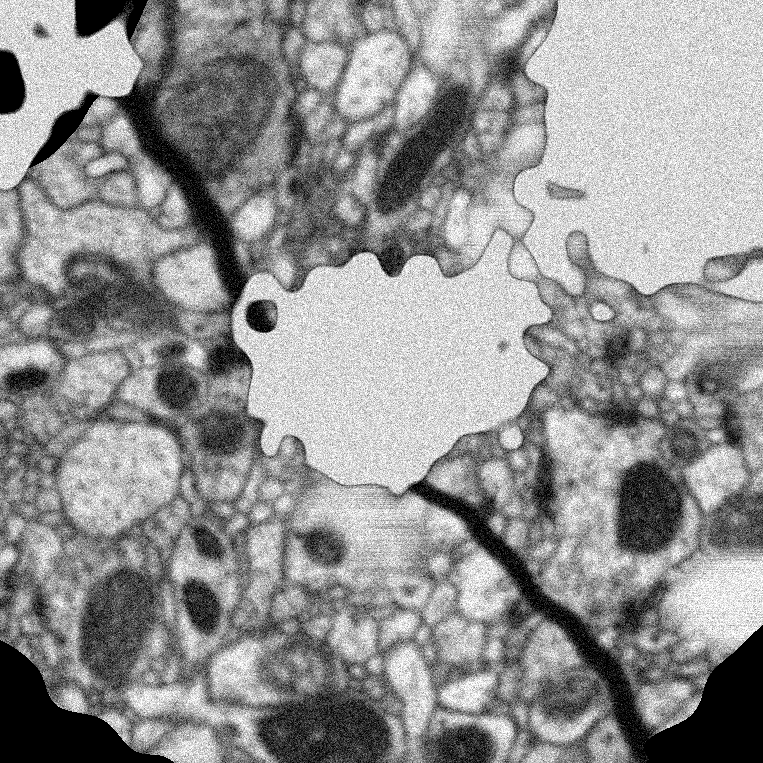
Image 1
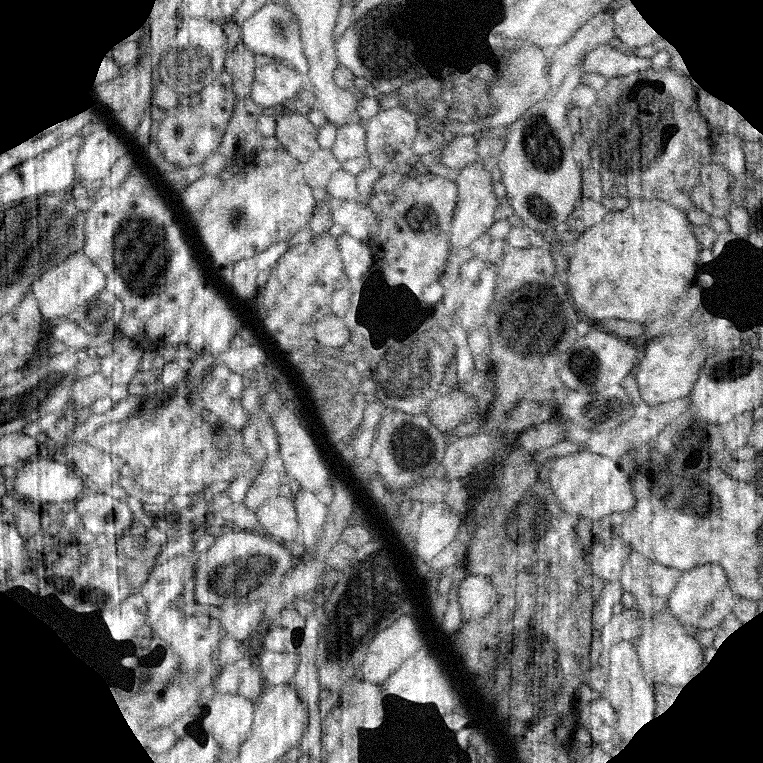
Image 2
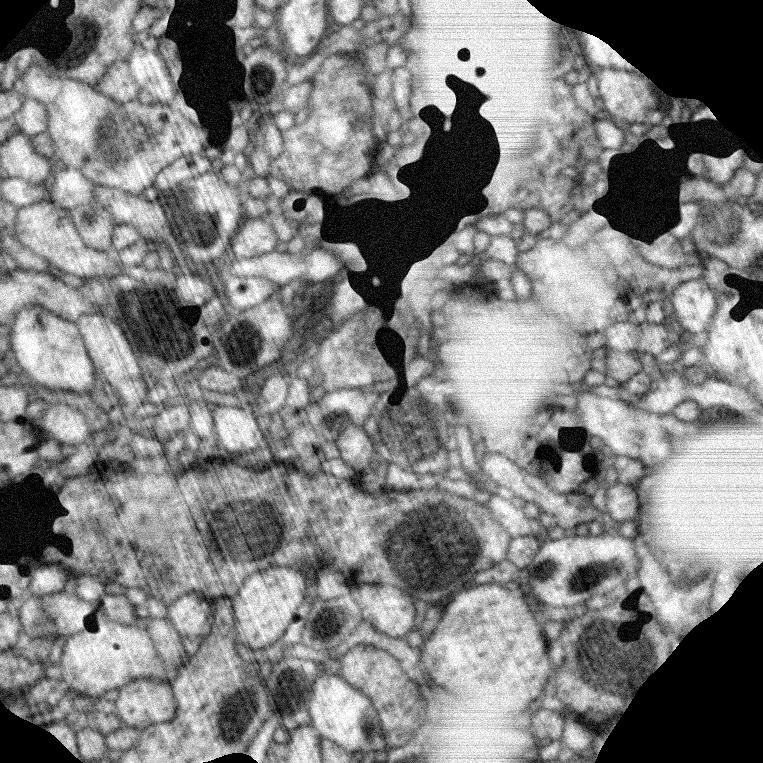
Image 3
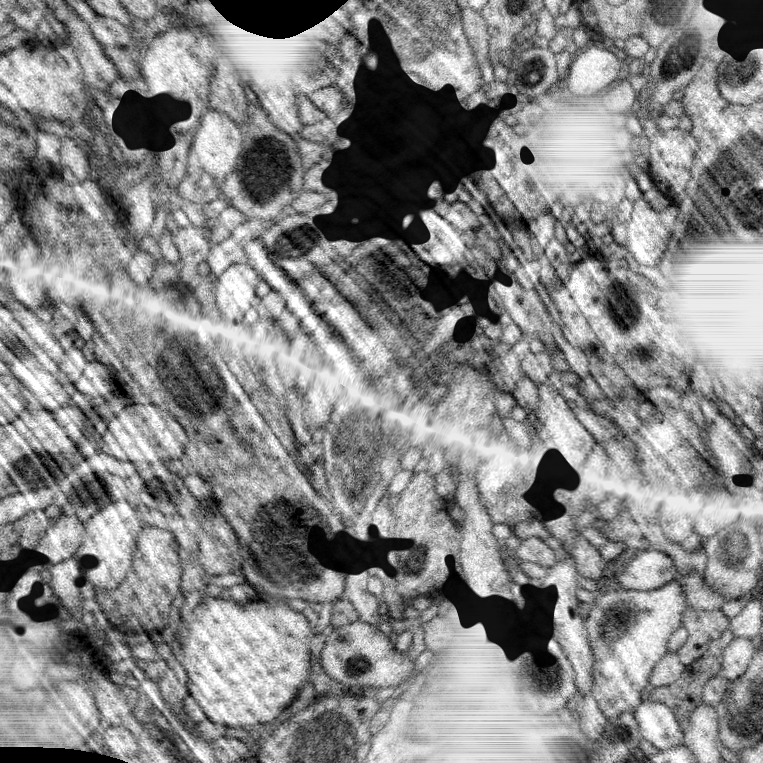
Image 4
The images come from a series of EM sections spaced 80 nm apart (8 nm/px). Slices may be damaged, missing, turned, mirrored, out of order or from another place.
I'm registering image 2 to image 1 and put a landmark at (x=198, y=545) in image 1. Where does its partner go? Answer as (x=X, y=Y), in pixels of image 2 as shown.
(x=547, y=202)

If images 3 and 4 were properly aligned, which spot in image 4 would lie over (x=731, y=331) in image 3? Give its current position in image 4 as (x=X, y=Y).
(x=640, y=618)

